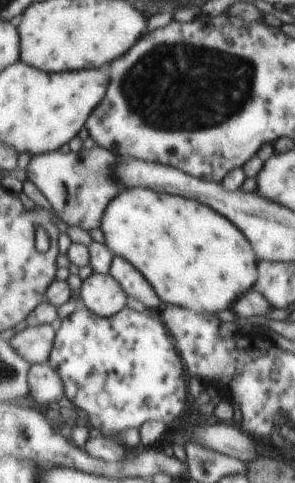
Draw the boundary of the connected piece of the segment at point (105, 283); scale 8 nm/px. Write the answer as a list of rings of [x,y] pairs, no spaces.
[[[109,272],[91,273],[82,280],[79,298],[80,305],[104,318],[120,313],[128,305],[124,288]]]

